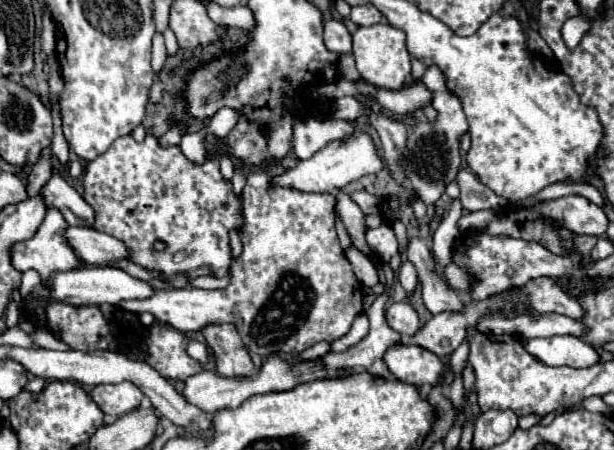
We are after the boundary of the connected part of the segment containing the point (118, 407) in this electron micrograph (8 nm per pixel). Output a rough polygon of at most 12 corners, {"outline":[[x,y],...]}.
{"outline":[[130,381],[88,395],[110,417],[134,411],[144,393]]}

